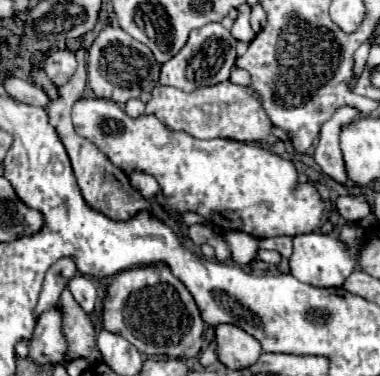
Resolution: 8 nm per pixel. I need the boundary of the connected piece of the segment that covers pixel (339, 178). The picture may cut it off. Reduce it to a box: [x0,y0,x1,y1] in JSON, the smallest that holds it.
[314,106,360,184]

